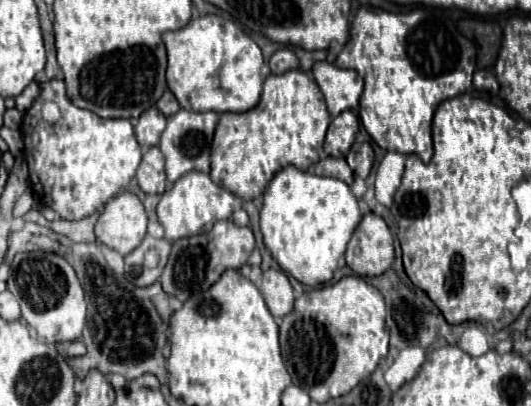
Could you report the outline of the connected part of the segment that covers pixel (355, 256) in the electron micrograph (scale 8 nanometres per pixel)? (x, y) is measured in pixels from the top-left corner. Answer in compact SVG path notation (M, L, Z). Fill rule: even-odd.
M369 213L361 219L347 245L345 259L353 273L361 277L377 277L391 267L395 259L393 237L379 215Z

